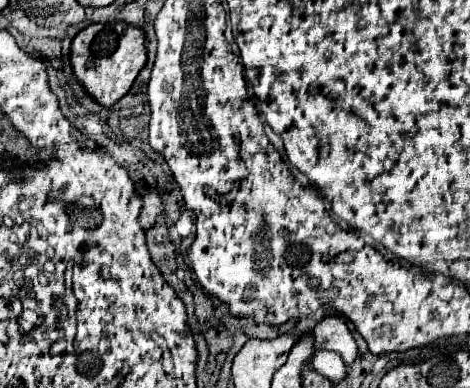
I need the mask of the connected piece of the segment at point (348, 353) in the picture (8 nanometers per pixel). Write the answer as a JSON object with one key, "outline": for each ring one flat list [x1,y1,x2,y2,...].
{"outline":[[326,315,308,333,314,337,314,347,316,349,338,351,340,355,348,357,348,365,356,357,356,341,354,341,352,333,348,331,348,327,346,327,342,317,338,317,338,315]]}

